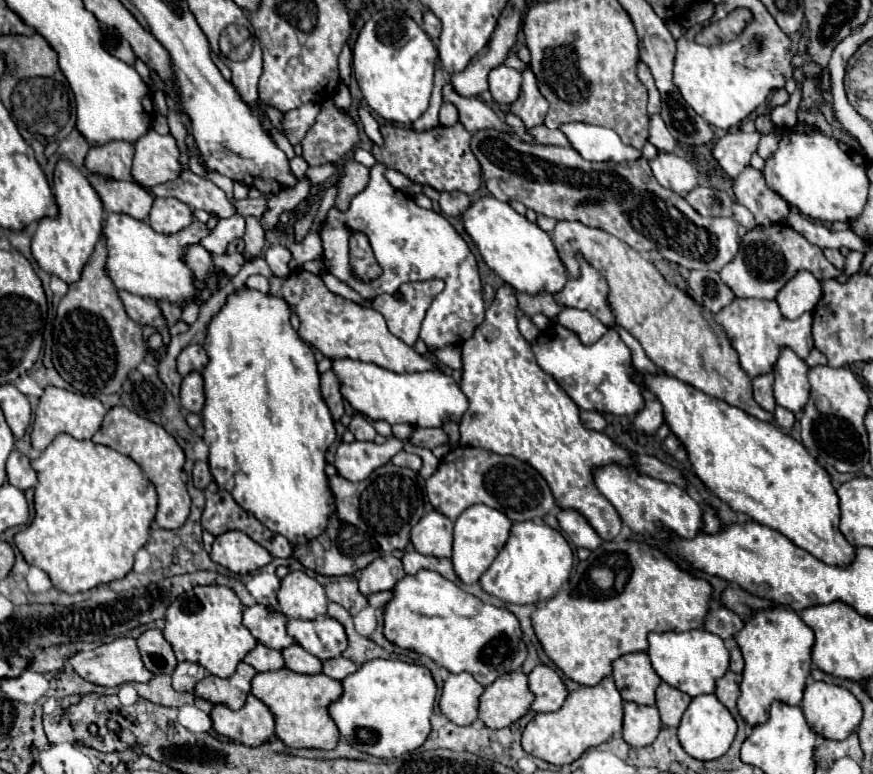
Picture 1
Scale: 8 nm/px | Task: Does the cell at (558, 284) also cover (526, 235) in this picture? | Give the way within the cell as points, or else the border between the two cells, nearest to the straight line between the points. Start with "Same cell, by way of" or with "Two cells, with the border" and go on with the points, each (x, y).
Same cell, by way of (520, 247)

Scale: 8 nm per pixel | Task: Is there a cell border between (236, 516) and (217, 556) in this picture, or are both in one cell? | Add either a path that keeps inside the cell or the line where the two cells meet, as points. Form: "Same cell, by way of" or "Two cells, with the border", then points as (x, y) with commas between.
Two cells, with the border (215, 536), (222, 535), (222, 533), (231, 530), (243, 531), (254, 539), (256, 543), (265, 547), (272, 554), (273, 558)

